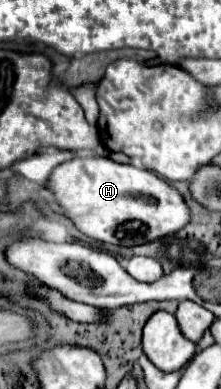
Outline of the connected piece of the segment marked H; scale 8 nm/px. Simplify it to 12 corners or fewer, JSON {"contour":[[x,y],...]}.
{"contour":[[109,157],[57,165],[49,187],[81,233],[135,247],[191,221],[153,171]]}

